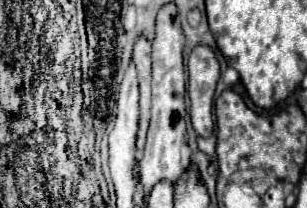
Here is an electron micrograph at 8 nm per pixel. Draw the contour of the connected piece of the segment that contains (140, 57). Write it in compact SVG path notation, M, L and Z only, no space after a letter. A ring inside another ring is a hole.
M138 38L134 44L134 66L138 70L140 82L140 126L136 138L136 150L142 152L146 142L146 130L150 120L150 42L146 38Z

